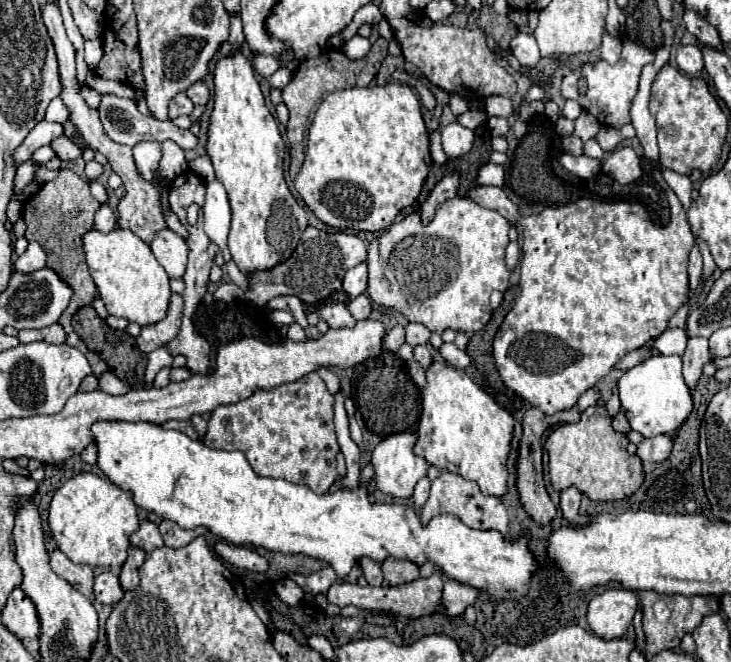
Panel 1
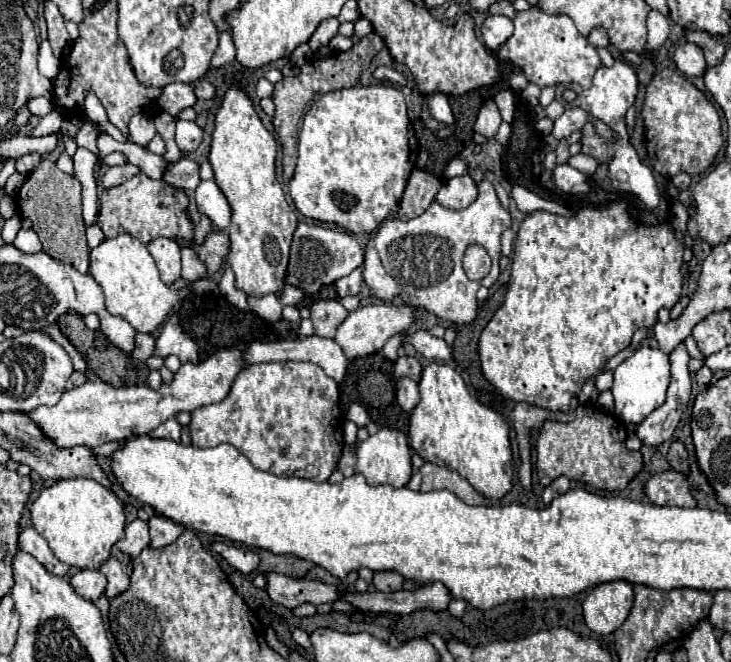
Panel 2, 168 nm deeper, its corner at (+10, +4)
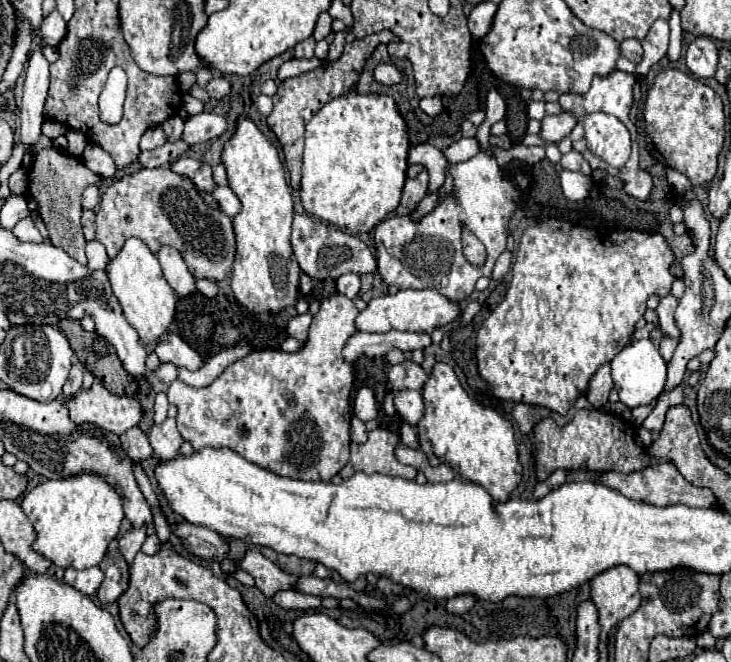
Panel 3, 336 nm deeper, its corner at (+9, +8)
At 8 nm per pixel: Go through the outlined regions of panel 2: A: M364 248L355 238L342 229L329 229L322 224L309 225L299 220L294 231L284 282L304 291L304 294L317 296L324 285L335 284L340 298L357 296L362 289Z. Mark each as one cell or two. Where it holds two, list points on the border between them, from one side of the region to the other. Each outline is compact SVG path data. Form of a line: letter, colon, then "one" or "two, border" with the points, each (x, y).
A: two, border (361, 268), (353, 269), (334, 283)

